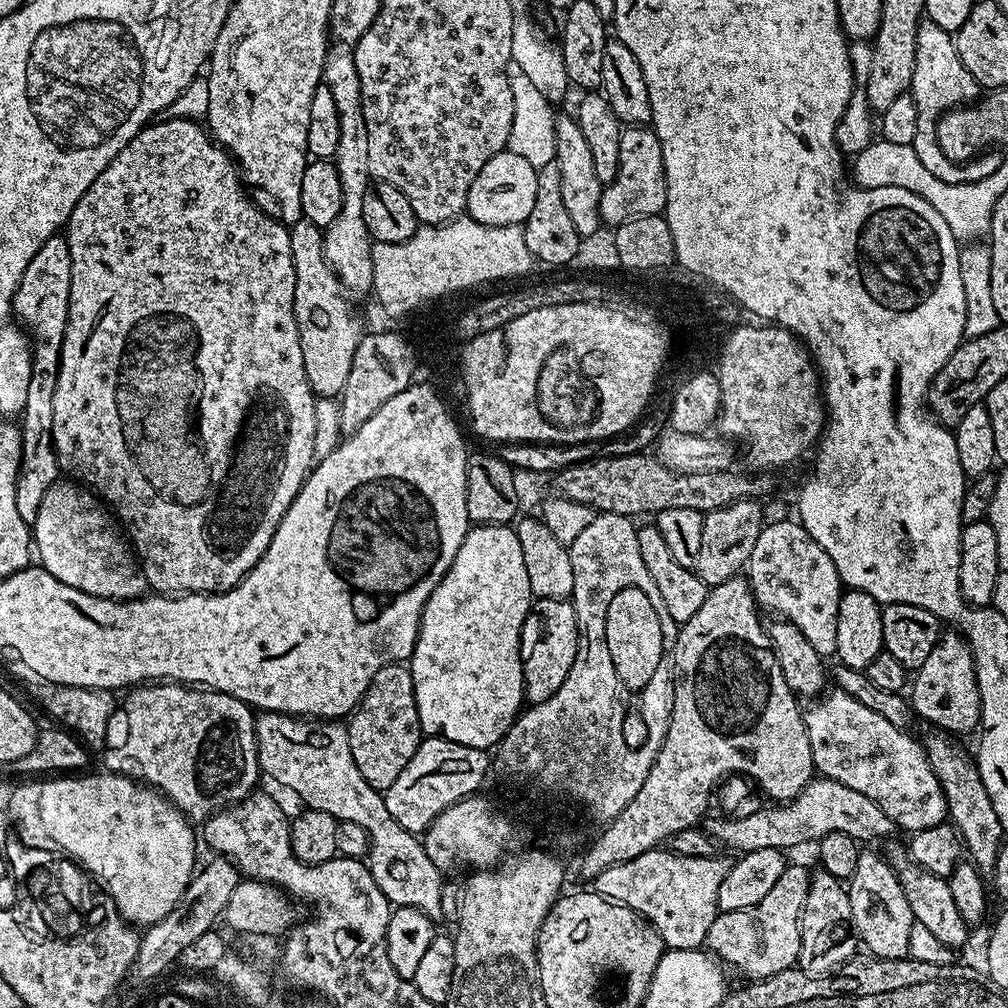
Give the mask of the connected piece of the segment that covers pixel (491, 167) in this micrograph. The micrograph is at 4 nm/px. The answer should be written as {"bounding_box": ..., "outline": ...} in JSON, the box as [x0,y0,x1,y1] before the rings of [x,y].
{"bounding_box":[467,151,536,226],"outline":[[[502,151],[482,170],[478,170],[478,178],[470,186],[467,215],[486,226],[523,225],[530,210],[534,210],[534,194],[536,193],[536,168],[526,162],[526,158],[518,158],[518,154]]]}

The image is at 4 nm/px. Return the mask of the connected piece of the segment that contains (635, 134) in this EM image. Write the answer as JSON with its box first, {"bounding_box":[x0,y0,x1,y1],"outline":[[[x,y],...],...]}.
{"bounding_box":[600,124,668,226],"outline":[[[629,124],[620,130],[620,162],[618,174],[604,185],[600,199],[600,218],[605,225],[619,226],[635,216],[658,216],[666,206],[668,183],[662,162],[660,134],[655,128]]]}

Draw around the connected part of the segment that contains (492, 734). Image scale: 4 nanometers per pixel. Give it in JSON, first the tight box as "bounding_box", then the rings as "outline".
{"bounding_box":[410,524,534,750],"outline":[[[506,524],[469,527],[450,570],[442,582],[438,582],[422,610],[418,638],[410,657],[418,722],[425,737],[485,750],[499,745],[526,704],[520,631],[533,604],[534,590],[530,578],[526,578],[522,545],[516,537],[515,527]]]}

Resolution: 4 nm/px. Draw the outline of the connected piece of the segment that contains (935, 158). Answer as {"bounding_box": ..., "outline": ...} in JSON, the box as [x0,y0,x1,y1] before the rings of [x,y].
{"bounding_box":[910,19,1001,182],"outline":[[[922,19],[917,30],[917,58],[914,63],[914,76],[910,89],[910,95],[914,98],[914,106],[918,106],[918,134],[914,134],[914,142],[911,146],[926,169],[943,182],[978,182],[980,179],[989,178],[990,174],[994,174],[1001,164],[1001,153],[996,150],[985,150],[979,156],[961,162],[946,158],[946,154],[942,154],[942,146],[938,146],[936,123],[941,116],[952,108],[973,103],[981,92],[981,85],[977,84],[970,70],[966,70],[966,66],[962,66],[958,58],[953,33],[942,30],[942,26],[934,26],[932,20]]]}

